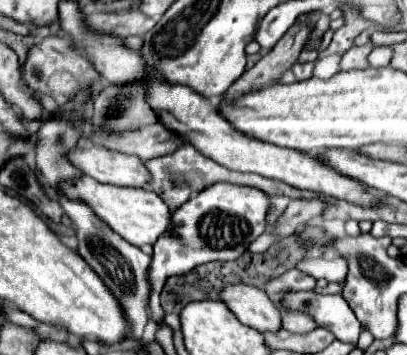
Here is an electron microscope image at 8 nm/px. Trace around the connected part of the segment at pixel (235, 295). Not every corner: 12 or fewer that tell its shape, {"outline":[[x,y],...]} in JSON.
{"outline":[[224,288],[222,302],[262,334],[282,330],[282,312],[260,288]]}

